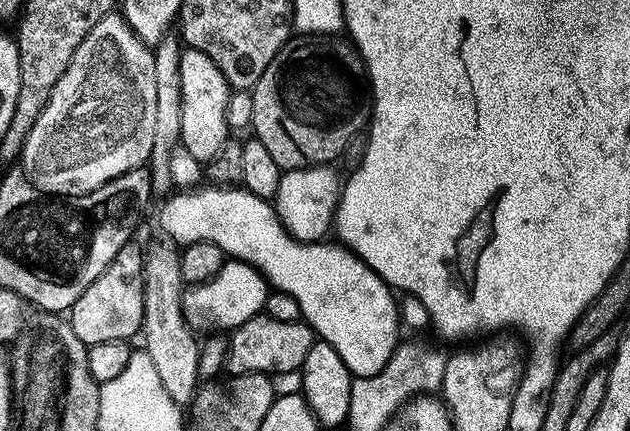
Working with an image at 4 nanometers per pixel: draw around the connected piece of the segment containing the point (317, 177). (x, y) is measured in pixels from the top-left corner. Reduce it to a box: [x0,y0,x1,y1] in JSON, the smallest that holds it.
[271,165,342,242]

